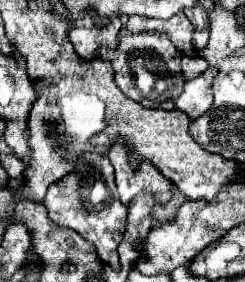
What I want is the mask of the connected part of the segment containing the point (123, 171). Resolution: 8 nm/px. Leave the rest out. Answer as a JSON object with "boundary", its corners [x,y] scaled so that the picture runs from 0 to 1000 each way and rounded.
{"boundary":[[[473,507],[449,543],[449,578],[465,592],[465,628],[473,628],[473,663],[482,663],[482,691],[506,734],[539,727],[539,706],[580,684],[580,677],[612,677],[612,684],[678,684],[702,677],[710,699],[686,713],[686,741],[727,741],[759,699],[727,677],[727,663],[694,642],[678,642],[678,628],[637,599],[612,592],[612,578],[580,578],[580,592],[563,606],[547,606],[522,578],[522,535],[514,521],[498,521],[498,507]]]}

